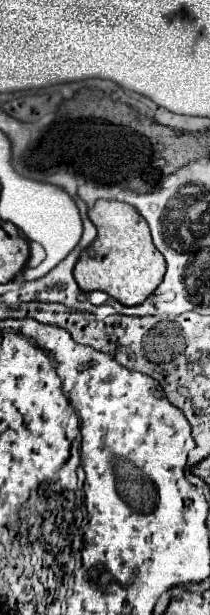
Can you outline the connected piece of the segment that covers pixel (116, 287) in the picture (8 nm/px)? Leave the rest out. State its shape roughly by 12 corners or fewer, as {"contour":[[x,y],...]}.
{"contour":[[98,200],[98,238],[74,268],[84,292],[142,304],[166,260],[134,206]]}

